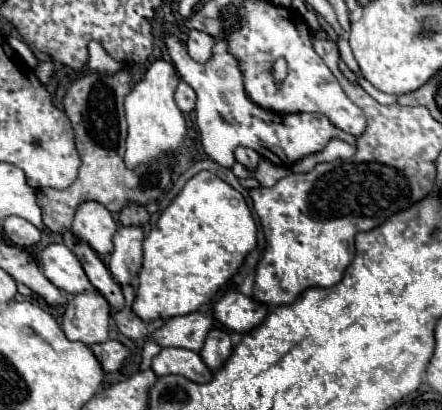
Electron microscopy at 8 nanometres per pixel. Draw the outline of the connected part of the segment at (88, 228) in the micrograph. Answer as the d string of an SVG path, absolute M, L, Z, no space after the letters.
M83 202L77 208L71 230L79 242L83 240L89 244L99 256L113 252L113 234L117 232L117 224L109 210L99 202Z

